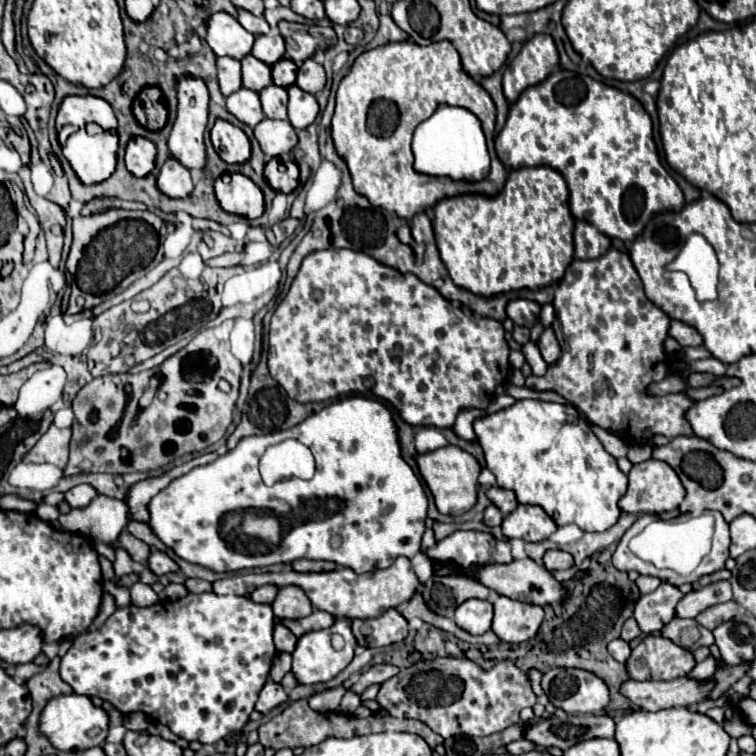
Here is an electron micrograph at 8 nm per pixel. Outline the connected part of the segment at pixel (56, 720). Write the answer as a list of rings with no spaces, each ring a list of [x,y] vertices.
[[[60,695],[46,703],[40,717],[40,733],[50,739],[50,743],[60,751],[86,751],[90,747],[98,747],[108,737],[110,715],[96,707],[86,695]]]

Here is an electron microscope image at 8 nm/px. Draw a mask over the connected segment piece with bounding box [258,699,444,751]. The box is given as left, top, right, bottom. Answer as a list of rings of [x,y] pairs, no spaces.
[[[298,699],[294,701],[288,709],[284,709],[280,715],[272,717],[270,721],[262,723],[258,727],[260,733],[260,743],[264,747],[272,747],[272,749],[296,749],[296,747],[312,747],[320,741],[324,741],[326,737],[356,737],[356,735],[370,735],[370,733],[380,733],[380,731],[406,731],[406,733],[416,733],[420,735],[426,743],[430,743],[430,747],[440,745],[444,739],[434,733],[426,723],[422,721],[414,721],[414,719],[394,719],[390,715],[370,715],[366,719],[358,719],[354,715],[342,715],[342,713],[318,713],[312,711],[306,703],[306,699]]]

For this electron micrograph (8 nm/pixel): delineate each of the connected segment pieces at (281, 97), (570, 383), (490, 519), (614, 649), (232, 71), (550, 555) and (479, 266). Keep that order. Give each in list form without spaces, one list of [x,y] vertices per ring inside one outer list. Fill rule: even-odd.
[[[268,85],[258,95],[260,95],[260,101],[262,101],[264,115],[268,119],[282,119],[282,121],[288,119],[288,109],[286,109],[286,105],[288,105],[288,93],[286,93],[284,87]]]
[[[610,247],[610,251],[600,259],[576,259],[568,267],[564,279],[554,293],[554,309],[556,319],[552,327],[562,355],[554,365],[548,365],[546,375],[526,377],[526,387],[538,391],[554,391],[562,395],[582,413],[588,423],[602,427],[632,445],[648,443],[654,435],[664,435],[668,439],[694,437],[694,431],[686,419],[688,409],[696,405],[694,399],[690,399],[686,393],[668,393],[662,397],[648,395],[650,383],[670,377],[672,365],[676,363],[676,359],[668,357],[664,347],[670,329],[670,317],[652,301],[648,301],[642,289],[642,281],[626,253]]]
[[[490,505],[490,507],[484,511],[484,521],[486,521],[488,525],[502,525],[504,515],[502,515],[502,511],[500,511],[496,505]]]
[[[614,639],[614,641],[608,645],[608,651],[610,651],[610,655],[612,655],[618,663],[626,663],[628,657],[630,657],[630,653],[632,653],[630,645],[628,645],[626,641],[622,641],[622,639]]]
[[[218,57],[218,83],[224,97],[236,93],[242,87],[242,71],[238,59]]]
[[[550,549],[544,555],[544,567],[548,571],[560,571],[560,569],[570,569],[574,567],[574,559],[570,553],[560,551],[560,549]]]
[[[522,167],[522,169],[514,169],[510,171],[502,191],[498,195],[480,195],[480,193],[474,193],[474,195],[468,195],[468,193],[462,193],[462,195],[454,195],[454,197],[444,197],[440,199],[436,205],[434,205],[434,233],[436,233],[436,245],[438,245],[438,251],[440,251],[440,257],[444,261],[444,265],[448,267],[448,273],[452,277],[452,281],[458,285],[458,287],[464,287],[468,291],[472,291],[474,295],[498,295],[498,293],[504,293],[504,291],[512,291],[512,289],[540,289],[540,287],[546,287],[550,283],[556,283],[562,279],[564,275],[564,269],[568,267],[568,263],[574,259],[574,217],[570,213],[570,207],[568,207],[568,185],[564,181],[564,177],[552,169],[552,167]]]

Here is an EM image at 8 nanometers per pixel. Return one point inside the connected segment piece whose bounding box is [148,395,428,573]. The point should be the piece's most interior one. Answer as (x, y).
(364, 492)

